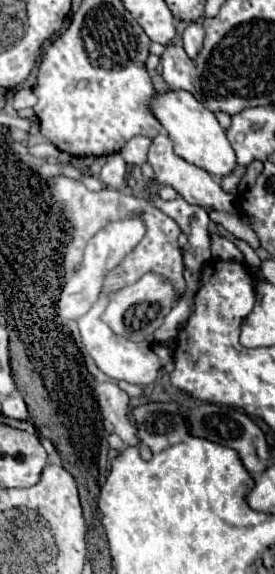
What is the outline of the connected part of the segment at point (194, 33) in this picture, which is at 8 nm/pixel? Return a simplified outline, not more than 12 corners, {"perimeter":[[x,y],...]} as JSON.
{"perimeter":[[190,22],[182,32],[184,50],[190,58],[200,52],[204,26]]}

